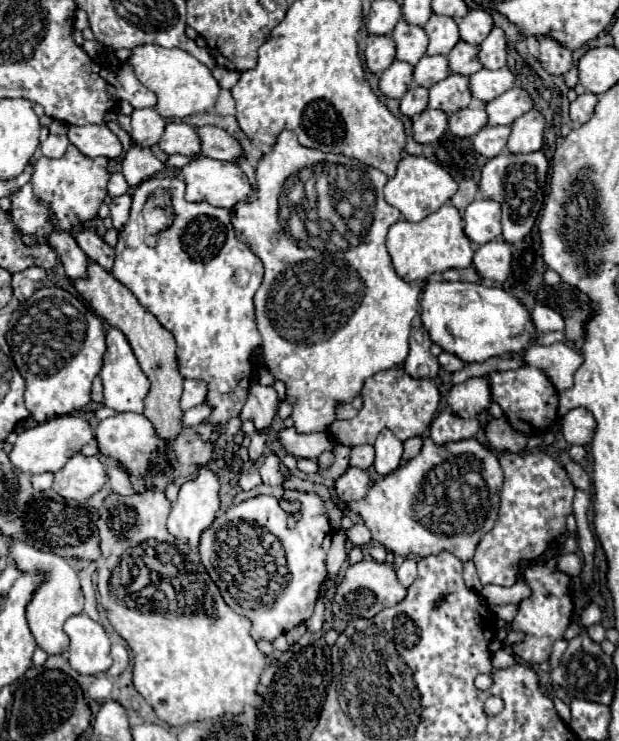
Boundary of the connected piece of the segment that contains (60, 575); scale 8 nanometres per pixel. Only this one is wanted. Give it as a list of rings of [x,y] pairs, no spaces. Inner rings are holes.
[[[7,539],[7,545],[9,545],[9,557],[15,561],[19,571],[47,573],[45,581],[41,583],[41,587],[37,587],[31,601],[27,603],[27,623],[29,623],[29,629],[35,637],[37,647],[41,647],[47,655],[59,655],[59,653],[67,651],[69,637],[63,633],[63,623],[71,615],[83,611],[83,593],[81,593],[77,573],[73,571],[73,567],[65,559],[61,559],[53,553],[41,553],[41,551],[25,545],[19,539]]]

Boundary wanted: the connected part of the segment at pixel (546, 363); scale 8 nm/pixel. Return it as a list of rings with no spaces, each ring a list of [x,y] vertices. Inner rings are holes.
[[[565,343],[529,345],[521,353],[521,359],[531,367],[541,369],[559,393],[573,387],[573,373],[583,363],[581,355]]]

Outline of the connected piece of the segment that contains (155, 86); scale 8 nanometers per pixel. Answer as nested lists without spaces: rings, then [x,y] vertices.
[[[137,45],[131,49],[133,55],[127,59],[127,63],[133,67],[137,79],[157,95],[155,111],[163,119],[171,117],[185,117],[195,115],[201,111],[207,111],[217,103],[219,85],[213,79],[211,71],[199,63],[193,55],[189,55],[183,49],[165,49],[161,45]]]

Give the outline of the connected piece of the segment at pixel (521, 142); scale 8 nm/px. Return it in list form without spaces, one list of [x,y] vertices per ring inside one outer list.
[[[531,109],[529,113],[521,115],[511,125],[511,135],[509,135],[509,141],[507,141],[507,149],[515,155],[539,151],[541,145],[543,145],[543,129],[545,129],[543,115],[537,109]]]

